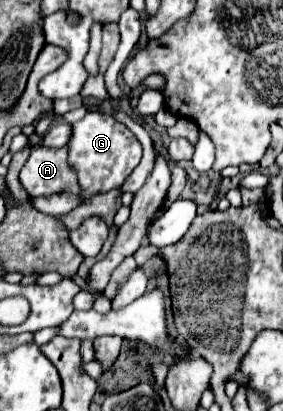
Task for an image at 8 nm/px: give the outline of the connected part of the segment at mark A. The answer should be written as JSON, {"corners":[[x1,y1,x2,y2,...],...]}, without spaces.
{"corners":[[32,146,30,156,20,172,24,190,36,198,52,192,76,192,76,172,68,166,68,148]]}

